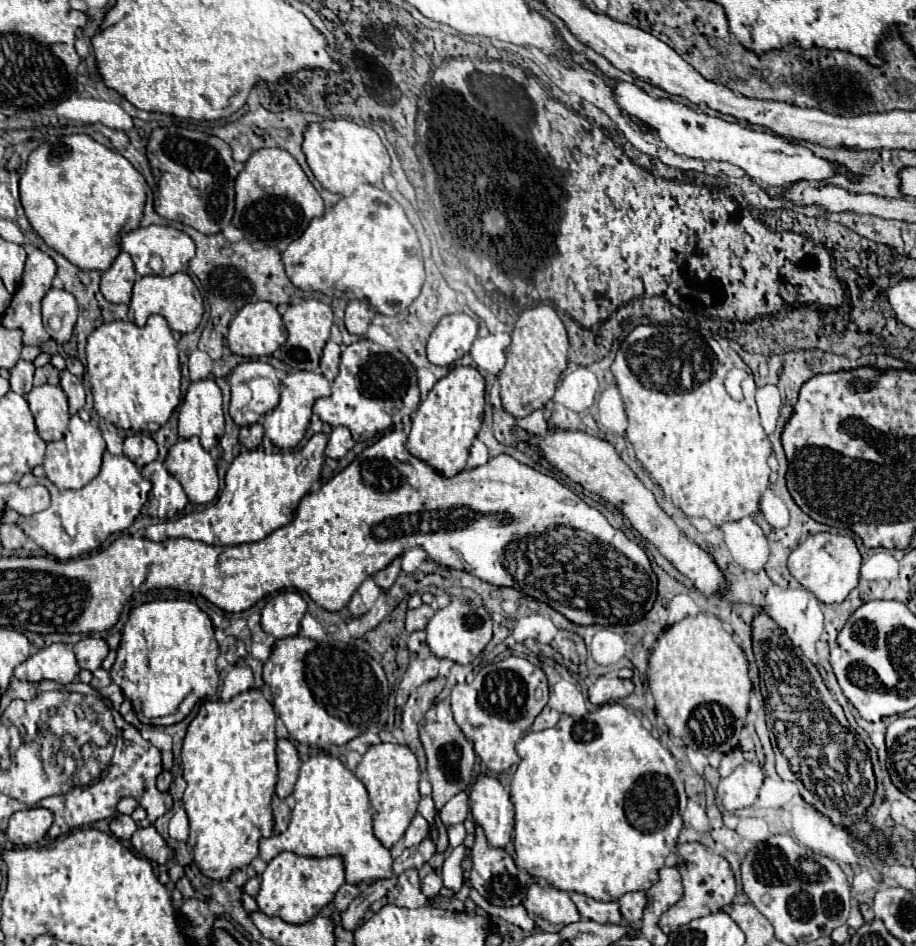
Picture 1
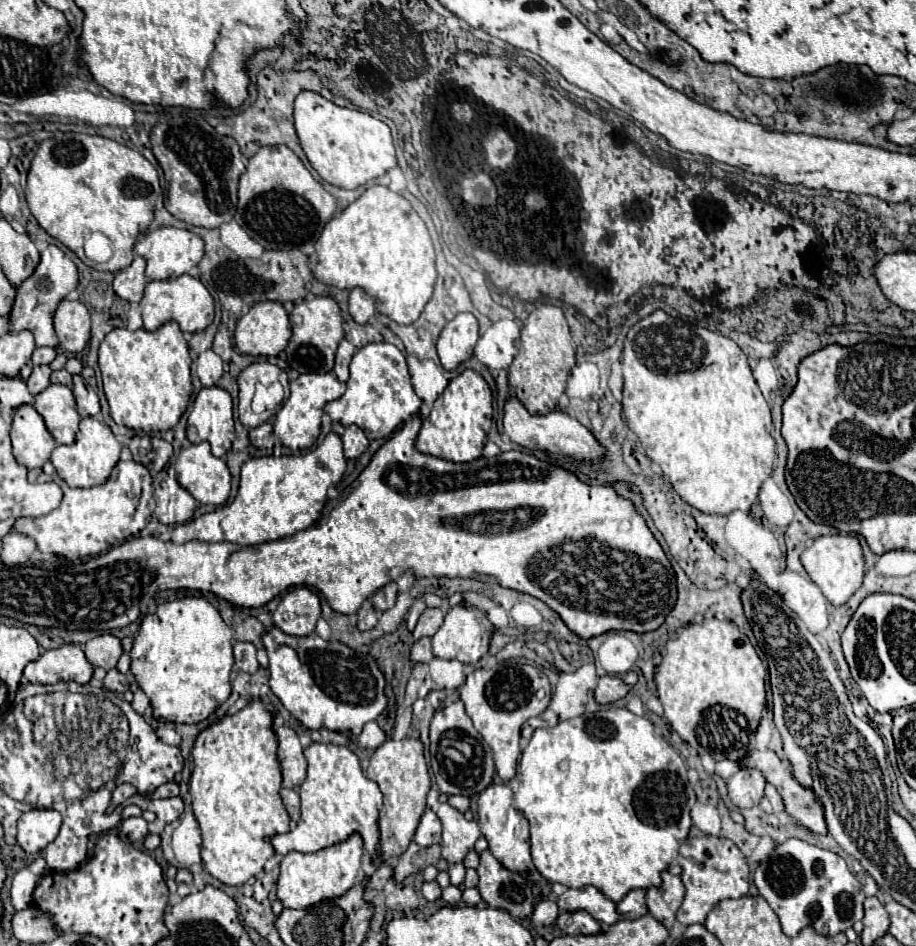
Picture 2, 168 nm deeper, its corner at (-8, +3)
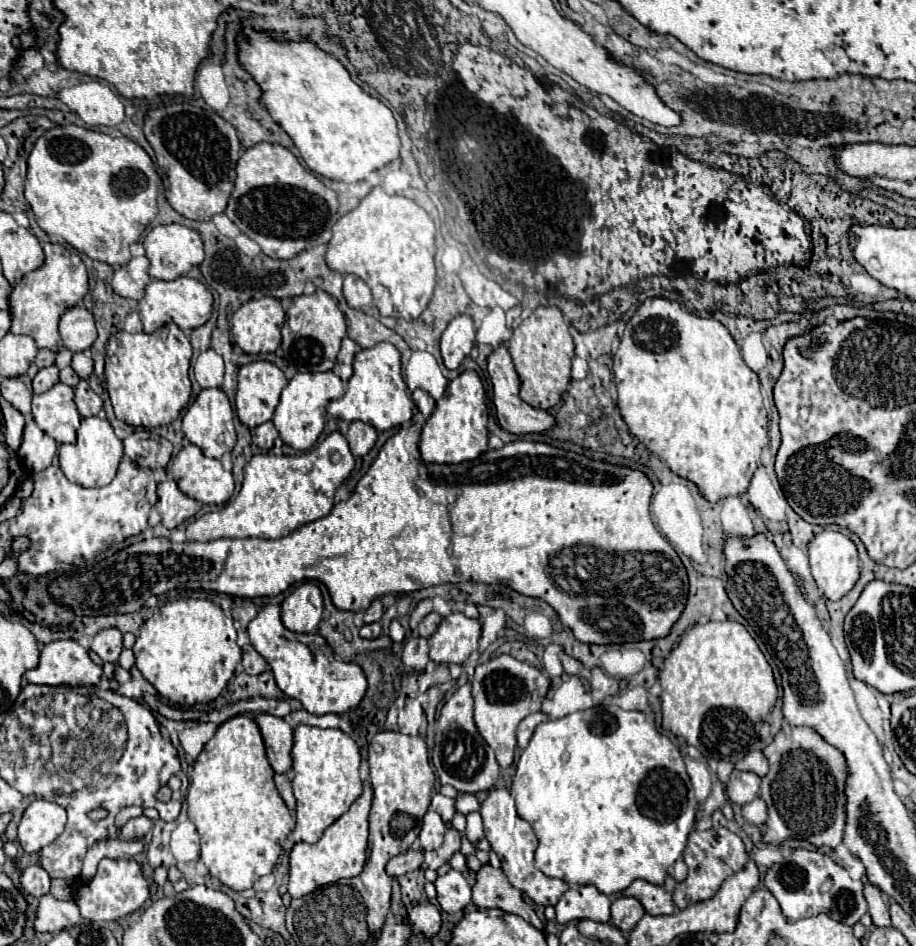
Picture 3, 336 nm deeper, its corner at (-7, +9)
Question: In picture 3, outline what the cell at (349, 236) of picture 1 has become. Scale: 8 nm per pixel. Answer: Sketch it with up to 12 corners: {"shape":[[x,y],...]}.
{"shape":[[374,187],[334,223],[326,265],[412,321],[436,287],[432,219]]}

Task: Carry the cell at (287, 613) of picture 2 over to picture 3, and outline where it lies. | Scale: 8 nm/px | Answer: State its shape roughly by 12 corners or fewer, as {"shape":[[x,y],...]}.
{"shape":[[300,583],[282,601],[282,623],[312,633],[322,619],[322,593]]}

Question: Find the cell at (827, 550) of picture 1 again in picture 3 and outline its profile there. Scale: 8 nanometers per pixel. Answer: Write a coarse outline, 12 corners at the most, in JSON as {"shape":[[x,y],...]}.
{"shape":[[838,531],[808,545],[812,577],[838,601],[860,577],[858,549]]}

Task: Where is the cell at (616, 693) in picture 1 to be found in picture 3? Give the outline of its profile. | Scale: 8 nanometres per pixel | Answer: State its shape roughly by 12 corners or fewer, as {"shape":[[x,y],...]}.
{"shape":[[600,667],[592,669],[592,699],[600,705],[618,693],[618,679]]}

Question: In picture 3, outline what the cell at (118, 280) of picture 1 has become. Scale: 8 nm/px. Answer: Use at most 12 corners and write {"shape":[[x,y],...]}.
{"shape":[[132,257],[112,277],[114,293],[142,299],[148,259]]}

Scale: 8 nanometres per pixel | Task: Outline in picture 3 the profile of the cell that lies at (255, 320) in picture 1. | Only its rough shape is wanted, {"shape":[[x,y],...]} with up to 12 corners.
{"shape":[[274,297],[244,303],[230,319],[246,353],[274,353],[286,321]]}

